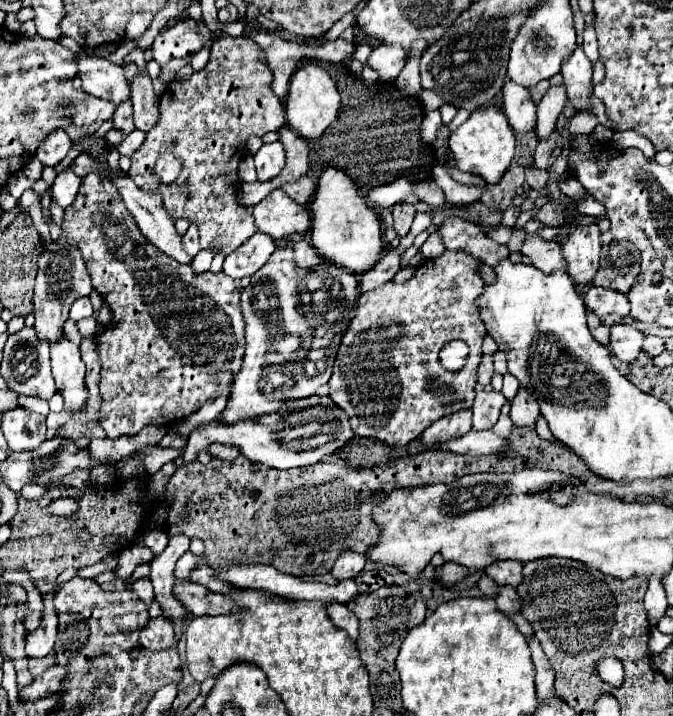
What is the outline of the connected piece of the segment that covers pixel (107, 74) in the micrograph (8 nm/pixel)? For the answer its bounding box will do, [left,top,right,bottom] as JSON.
[77,51,131,105]

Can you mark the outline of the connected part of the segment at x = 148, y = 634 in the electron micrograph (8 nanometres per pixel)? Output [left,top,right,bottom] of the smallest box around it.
[139,617,177,651]

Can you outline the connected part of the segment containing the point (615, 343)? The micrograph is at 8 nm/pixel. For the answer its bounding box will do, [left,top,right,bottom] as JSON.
[611,325,645,363]

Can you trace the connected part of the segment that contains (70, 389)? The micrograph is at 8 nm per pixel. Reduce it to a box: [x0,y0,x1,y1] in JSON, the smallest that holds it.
[51,337,87,415]

